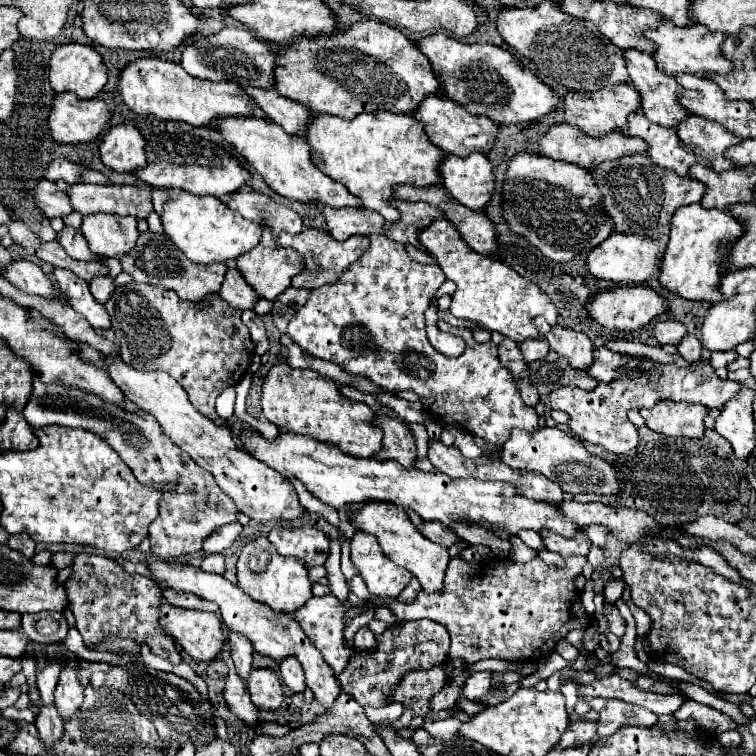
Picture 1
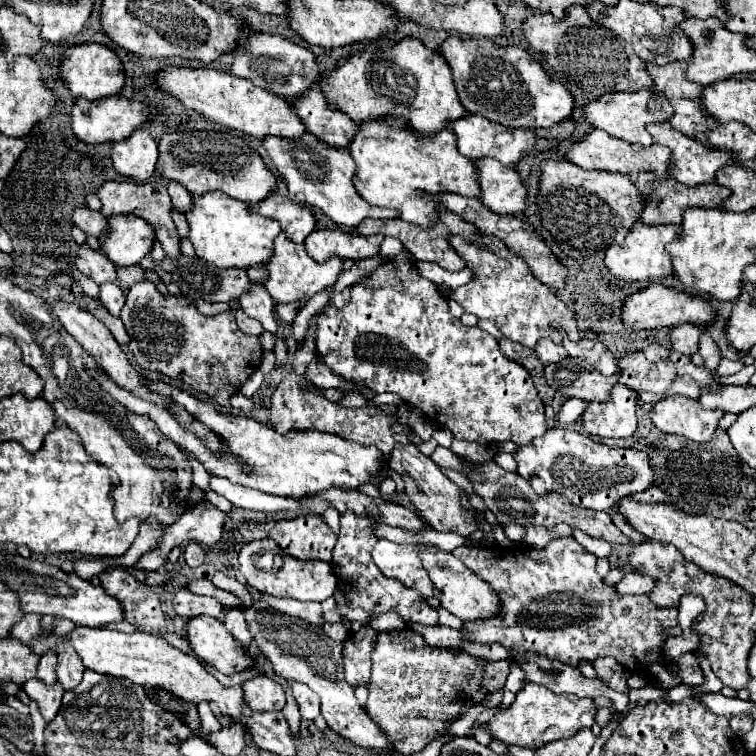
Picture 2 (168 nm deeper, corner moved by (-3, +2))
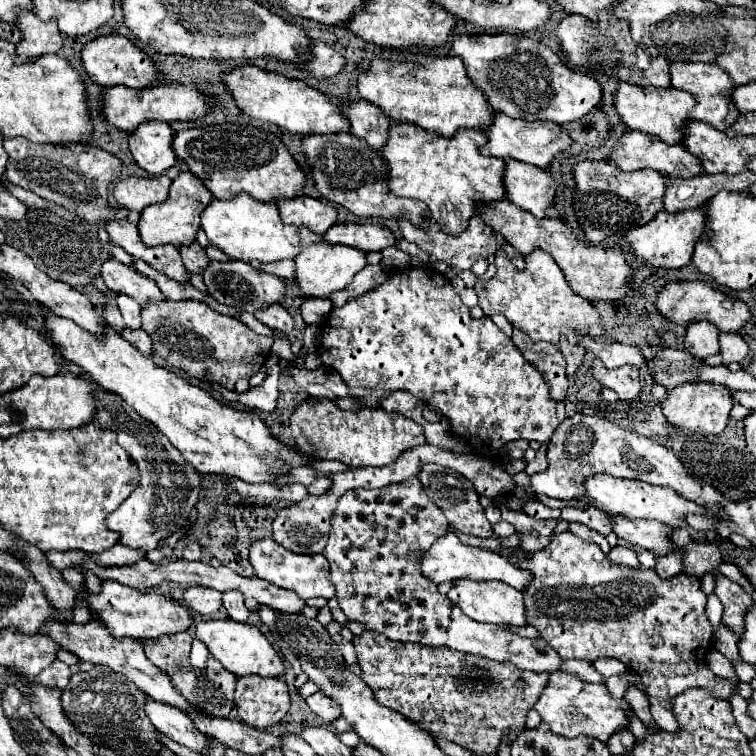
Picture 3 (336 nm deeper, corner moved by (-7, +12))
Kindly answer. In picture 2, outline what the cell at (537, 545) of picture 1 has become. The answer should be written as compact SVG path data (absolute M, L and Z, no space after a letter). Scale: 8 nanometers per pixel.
M511 522L511 524L503 526L503 530L505 530L505 536L507 536L509 540L513 540L513 542L521 542L521 540L523 540L523 526L521 526L521 524Z

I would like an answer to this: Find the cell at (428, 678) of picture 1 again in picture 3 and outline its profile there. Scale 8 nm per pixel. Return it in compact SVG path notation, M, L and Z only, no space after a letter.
M371 630L355 636L353 644L363 670L361 678L383 706L397 710L435 740L451 740L477 754L493 752L501 734L525 728L527 712L549 680L549 674L519 670L507 662L447 646L397 642Z

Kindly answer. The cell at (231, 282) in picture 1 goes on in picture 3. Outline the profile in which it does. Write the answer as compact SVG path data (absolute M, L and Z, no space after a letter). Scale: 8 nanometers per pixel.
M269 304L267 308L257 310L255 318L269 328L283 330L285 334L289 334L293 330L293 318L289 316L289 312L281 304Z

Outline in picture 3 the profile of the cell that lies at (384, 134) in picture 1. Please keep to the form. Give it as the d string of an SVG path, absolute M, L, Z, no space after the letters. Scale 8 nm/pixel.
M393 124L389 128L389 140L381 148L381 158L385 160L385 164L389 168L387 186L395 196L415 198L415 200L425 202L431 212L431 218L443 232L459 234L467 228L469 218L473 214L477 214L477 208L475 208L477 202L495 202L505 196L503 182L501 182L505 160L483 156L479 152L479 146L483 146L483 144L485 144L485 136L481 130L461 128L455 132L453 138L443 138L437 134L429 134L423 128L413 126L413 124Z

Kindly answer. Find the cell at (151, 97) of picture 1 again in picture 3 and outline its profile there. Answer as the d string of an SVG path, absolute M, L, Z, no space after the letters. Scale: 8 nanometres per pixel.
M239 66L221 76L221 82L227 86L237 108L261 122L275 124L291 134L337 134L349 132L347 118L341 116L337 100L317 92L301 80L291 80L283 74L267 72L257 66Z

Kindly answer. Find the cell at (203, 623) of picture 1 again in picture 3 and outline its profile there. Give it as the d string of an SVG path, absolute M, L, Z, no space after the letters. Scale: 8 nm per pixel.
M201 620L195 624L195 636L209 648L211 656L217 658L229 672L247 676L247 674L259 674L259 676L283 676L285 668L271 646L271 642L255 628L249 624L239 624L235 620Z

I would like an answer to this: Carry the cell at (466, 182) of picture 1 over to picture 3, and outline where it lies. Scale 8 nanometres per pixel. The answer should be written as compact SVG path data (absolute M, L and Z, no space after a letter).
M507 160L505 172L503 172L503 186L505 186L505 198L519 208L531 212L537 218L545 216L545 208L553 204L555 196L555 182L553 178L535 166L529 166L525 162Z

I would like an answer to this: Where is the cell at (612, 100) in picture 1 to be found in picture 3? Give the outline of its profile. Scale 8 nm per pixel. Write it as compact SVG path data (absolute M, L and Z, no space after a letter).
M621 82L615 92L615 112L621 122L631 128L647 134L653 140L661 140L665 144L679 144L681 134L687 122L687 112L695 106L695 98L689 92L677 88L655 88L655 86L631 86Z

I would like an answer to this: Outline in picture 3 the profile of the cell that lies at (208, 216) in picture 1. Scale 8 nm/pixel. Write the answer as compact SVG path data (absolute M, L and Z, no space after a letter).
M241 192L227 200L213 198L201 214L201 228L205 230L209 242L233 260L273 262L283 258L295 258L299 254L297 228L281 222L279 210L273 202L255 200L247 192Z

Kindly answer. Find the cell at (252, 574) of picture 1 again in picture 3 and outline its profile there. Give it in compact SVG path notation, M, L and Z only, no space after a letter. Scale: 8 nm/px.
M263 538L263 540L255 540L249 546L249 562L257 578L277 584L279 588L293 590L305 600L315 596L323 596L323 598L335 596L335 586L331 584L331 576L329 576L329 562L323 554L295 554L283 548L281 544L277 544L273 538Z

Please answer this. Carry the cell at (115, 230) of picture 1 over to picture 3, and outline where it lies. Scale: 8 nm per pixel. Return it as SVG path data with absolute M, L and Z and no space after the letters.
M181 170L179 174L185 174L185 176L173 178L167 202L147 206L141 212L137 228L139 228L141 242L147 246L159 246L159 244L181 246L181 244L189 244L195 240L195 232L199 228L199 214L211 202L213 196L203 188L203 182L195 174L191 174L189 170Z

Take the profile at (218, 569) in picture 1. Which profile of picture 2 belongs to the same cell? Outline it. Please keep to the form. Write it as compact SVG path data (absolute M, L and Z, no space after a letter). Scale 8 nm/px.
M189 542L189 544L185 546L183 558L185 558L185 562L187 562L191 568L197 568L197 566L201 566L201 564L205 562L205 550L203 550L203 546L199 546L197 542Z

